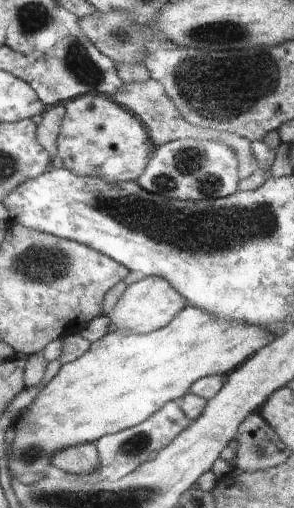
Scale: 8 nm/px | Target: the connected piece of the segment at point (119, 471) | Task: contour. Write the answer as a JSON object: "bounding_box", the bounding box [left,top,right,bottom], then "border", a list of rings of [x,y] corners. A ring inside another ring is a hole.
{"bounding_box":[97,399,191,480],"border":[[[181,399],[169,401],[164,407],[160,407],[160,411],[156,411],[152,417],[148,417],[146,421],[118,433],[103,435],[100,439],[97,439],[98,459],[100,459],[98,468],[102,467],[98,471],[98,477],[111,477],[112,480],[124,477],[139,465],[150,461],[154,457],[152,453],[156,453],[156,451],[170,445],[176,435],[182,433],[191,424],[186,419],[184,411],[180,409],[180,403]]]}

